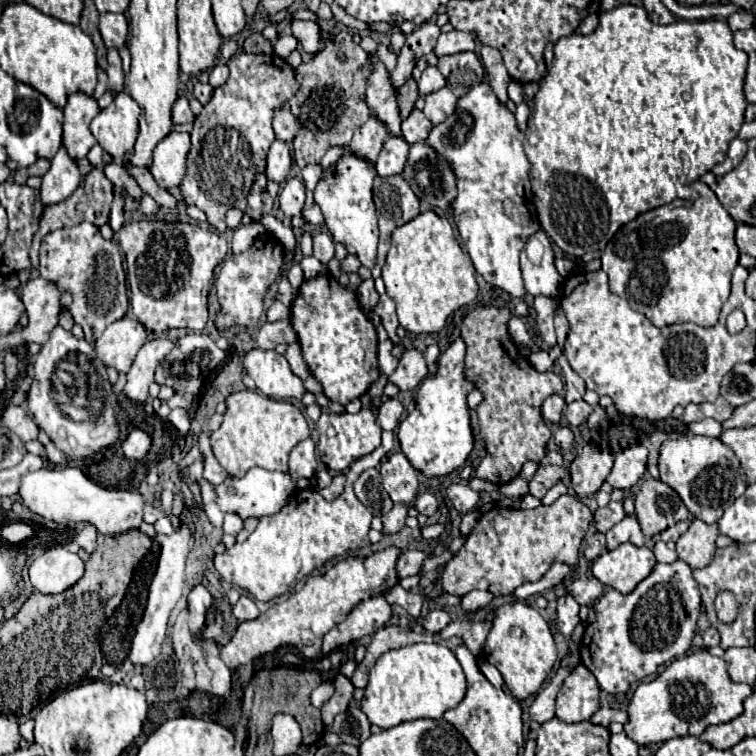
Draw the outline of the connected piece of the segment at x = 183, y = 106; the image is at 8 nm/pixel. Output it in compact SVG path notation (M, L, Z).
M180 95L172 107L172 123L174 125L182 125L182 123L188 123L192 121L194 115L190 111L190 105L188 105L188 99L184 95Z

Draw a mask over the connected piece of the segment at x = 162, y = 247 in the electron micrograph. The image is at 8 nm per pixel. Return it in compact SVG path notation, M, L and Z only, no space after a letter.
M130 221L118 233L118 243L128 265L130 305L148 333L192 329L200 333L208 321L208 291L214 283L214 267L228 253L226 239L190 223Z

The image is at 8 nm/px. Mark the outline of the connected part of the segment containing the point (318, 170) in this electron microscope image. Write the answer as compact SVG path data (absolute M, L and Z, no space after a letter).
M306 165L306 167L302 169L304 185L306 185L306 189L310 189L310 191L314 191L314 187L316 187L316 183L318 183L320 177L322 177L322 167L320 167L320 165Z

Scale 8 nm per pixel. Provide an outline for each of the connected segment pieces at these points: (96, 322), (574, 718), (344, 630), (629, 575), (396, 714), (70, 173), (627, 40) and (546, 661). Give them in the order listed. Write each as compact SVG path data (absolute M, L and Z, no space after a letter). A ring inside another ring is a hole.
M88 221L48 233L40 247L38 271L40 277L56 283L60 291L72 293L74 301L68 311L72 313L74 321L84 329L88 343L98 341L104 329L110 323L122 319L128 311L122 253L114 241L104 241L98 227Z
M578 665L572 675L568 675L556 697L556 717L564 723L580 723L590 719L598 711L600 687L594 675Z
M382 595L370 597L368 601L356 605L340 625L336 625L326 633L322 653L328 655L337 648L362 639L364 635L374 635L390 619L392 619L392 605Z
M622 543L614 551L602 553L592 563L594 577L620 593L630 593L642 579L646 579L656 565L654 553L648 547Z
M412 643L380 655L376 665L370 669L362 711L368 715L372 725L390 729L404 721L422 717L442 719L444 711L456 707L464 695L466 679L454 653L438 643Z
M60 147L52 159L50 171L42 177L40 201L44 205L60 203L76 191L80 181L82 181L82 175L78 171L78 165L68 157L68 151Z
M618 5L612 11L604 11L598 17L598 27L590 35L568 35L556 41L554 45L554 63L544 77L540 91L532 99L526 139L524 139L524 153L530 161L530 183L534 193L534 205L538 213L538 221L548 237L568 255L582 257L588 251L604 249L606 243L614 237L614 233L626 225L628 221L636 219L640 213L650 209L662 207L678 197L680 185L690 185L698 181L704 173L708 173L714 165L724 161L728 143L738 135L744 123L744 109L746 97L742 91L748 55L738 51L732 43L732 31L728 29L726 21L708 19L708 21L676 21L670 25L656 25L648 19L646 11L636 5Z
M508 603L494 611L492 629L488 633L484 655L502 673L506 687L516 699L528 699L546 681L556 663L556 645L546 619L526 603Z

